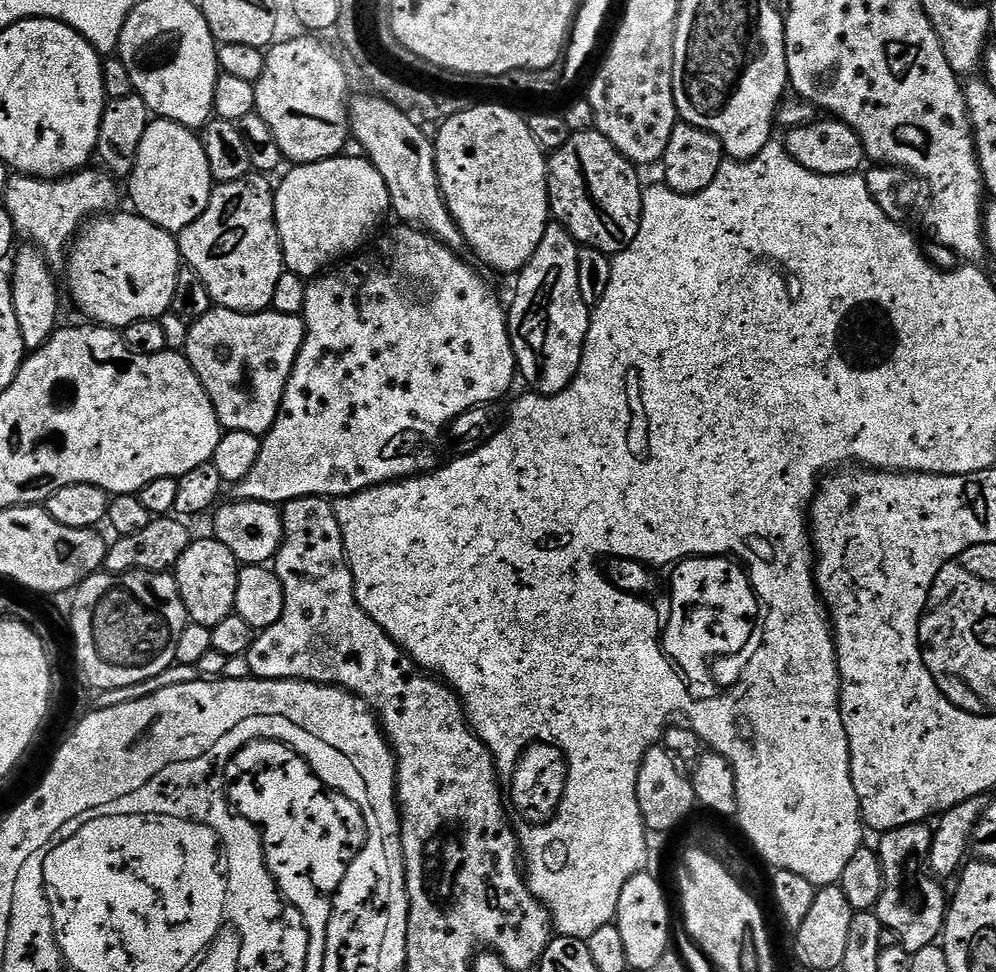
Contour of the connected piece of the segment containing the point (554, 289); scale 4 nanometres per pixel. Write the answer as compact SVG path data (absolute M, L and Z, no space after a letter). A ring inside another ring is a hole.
M550 222L546 226L546 230L542 234L542 242L538 242L538 250L534 250L534 254L530 258L530 262L526 262L526 266L520 269L516 280L516 297L512 300L512 308L507 309L508 333L512 339L512 352L516 356L516 367L519 375L524 376L524 380L529 384L533 393L541 396L557 396L562 390L566 390L570 386L570 382L578 374L578 366L582 362L582 354L584 353L584 343L586 342L586 334L588 333L588 317L590 315L590 305L582 302L582 290L578 290L578 254L581 245L577 244L576 239L570 235L564 225L559 222Z

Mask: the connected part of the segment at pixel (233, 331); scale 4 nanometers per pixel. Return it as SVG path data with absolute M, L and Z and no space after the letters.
M216 306L202 318L191 321L183 351L214 406L221 429L263 437L278 418L288 379L303 345L304 322L300 316L287 316L271 310L249 314Z

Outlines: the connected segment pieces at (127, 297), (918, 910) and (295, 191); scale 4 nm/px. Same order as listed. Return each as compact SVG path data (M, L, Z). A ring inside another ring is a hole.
M131 211L119 212L101 214L87 221L80 229L67 253L68 288L72 291L73 302L92 319L89 321L106 328L125 330L140 320L159 321L171 309L182 257L177 237L173 233L154 226L154 222Z
M927 823L907 824L879 837L878 851L882 862L884 889L874 909L877 918L889 933L900 939L908 954L937 943L944 930L946 892L928 867L933 829Z
M341 154L330 160L319 160L313 164L297 164L289 167L290 170L285 174L284 181L275 185L276 225L287 271L305 278L319 277L329 266L363 249L364 239L375 230L380 218L385 213L389 213L391 200L382 174L378 173L377 168L363 155L348 155Z

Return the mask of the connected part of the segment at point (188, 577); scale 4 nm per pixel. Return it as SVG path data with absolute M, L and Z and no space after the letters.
M193 539L182 558L178 558L174 569L176 585L191 623L213 628L218 626L218 622L234 615L241 567L240 561L230 554L230 550L226 550L226 546L222 546L220 540Z

